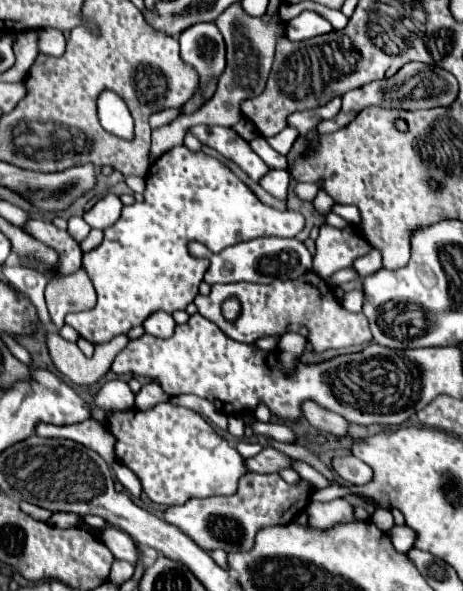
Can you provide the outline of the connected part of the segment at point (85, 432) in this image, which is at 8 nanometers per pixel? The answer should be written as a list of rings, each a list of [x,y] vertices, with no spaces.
[[[87,419],[85,423],[63,425],[63,427],[39,423],[35,427],[35,435],[39,435],[39,437],[67,437],[67,439],[79,441],[85,447],[97,451],[109,465],[115,463],[115,437],[103,421]]]

